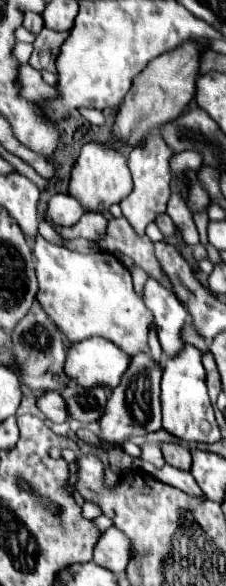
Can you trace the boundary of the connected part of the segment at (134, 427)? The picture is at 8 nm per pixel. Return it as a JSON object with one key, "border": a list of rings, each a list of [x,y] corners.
{"border":[[[137,353],[131,355],[131,365],[123,375],[121,385],[117,385],[109,397],[105,413],[101,417],[103,439],[111,445],[121,445],[129,435],[143,435],[149,431],[157,431],[161,427],[161,413],[159,413],[159,383],[161,383],[163,367],[159,361],[153,361],[151,353]]]}

